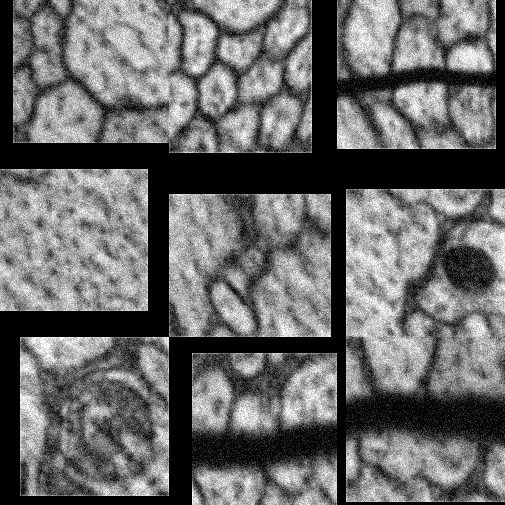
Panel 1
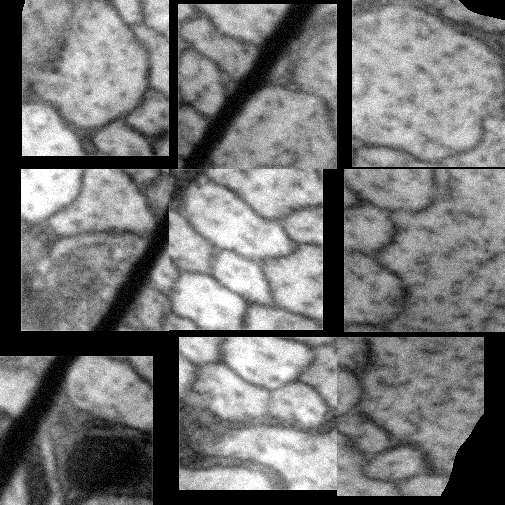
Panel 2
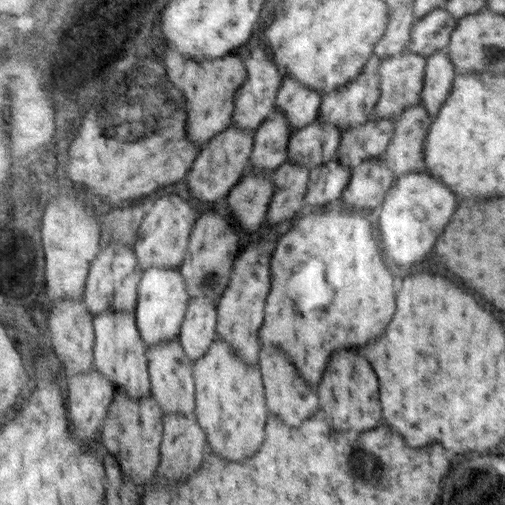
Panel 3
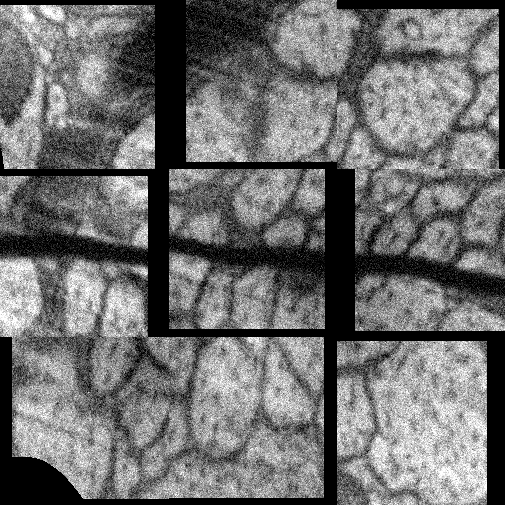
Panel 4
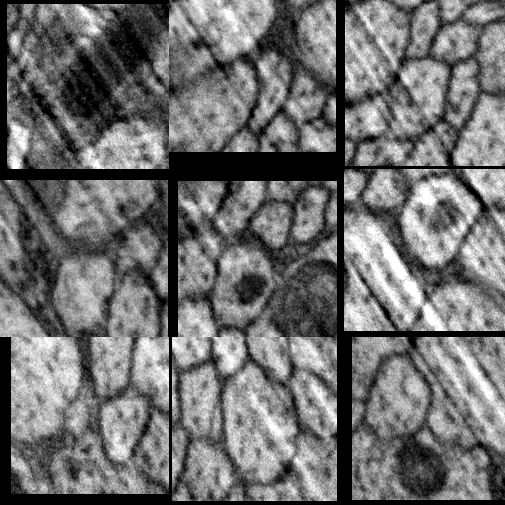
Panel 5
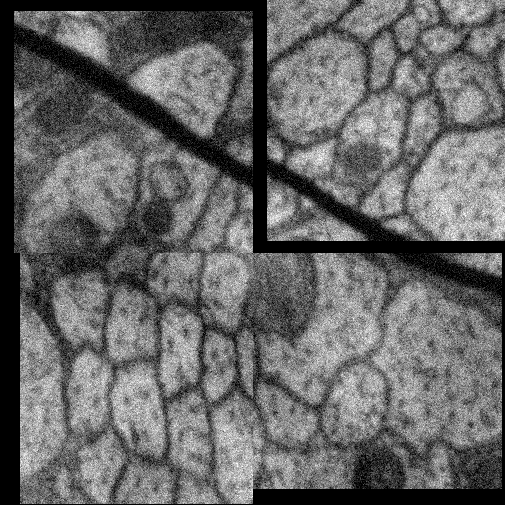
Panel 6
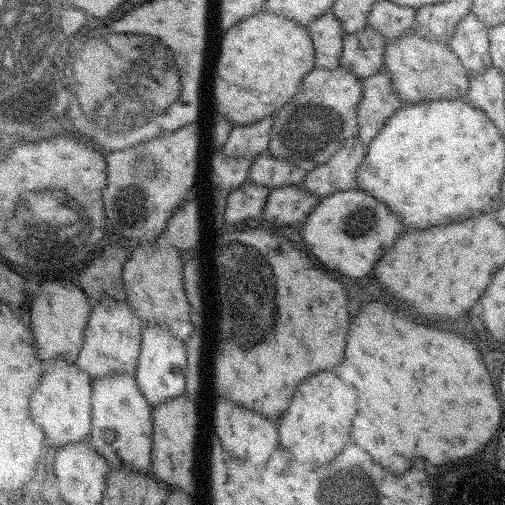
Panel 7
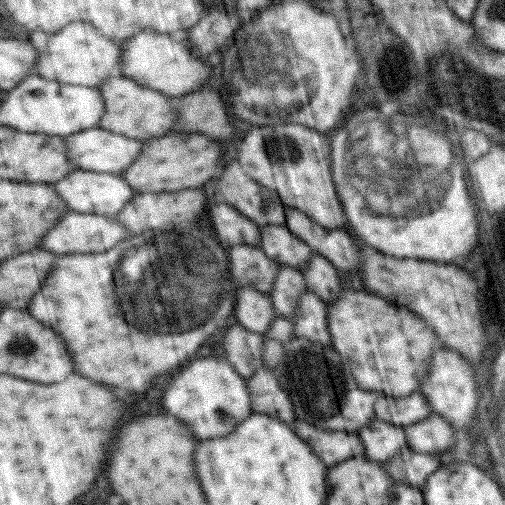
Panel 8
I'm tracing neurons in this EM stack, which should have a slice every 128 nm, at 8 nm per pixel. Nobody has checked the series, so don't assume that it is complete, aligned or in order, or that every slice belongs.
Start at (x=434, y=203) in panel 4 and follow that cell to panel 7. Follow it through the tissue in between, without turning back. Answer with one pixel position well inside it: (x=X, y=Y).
(x=268, y=171)

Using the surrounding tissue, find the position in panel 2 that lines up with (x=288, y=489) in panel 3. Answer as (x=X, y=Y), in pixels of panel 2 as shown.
(x=474, y=279)

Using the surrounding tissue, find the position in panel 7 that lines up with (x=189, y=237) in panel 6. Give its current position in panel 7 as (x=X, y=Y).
(x=176, y=220)

